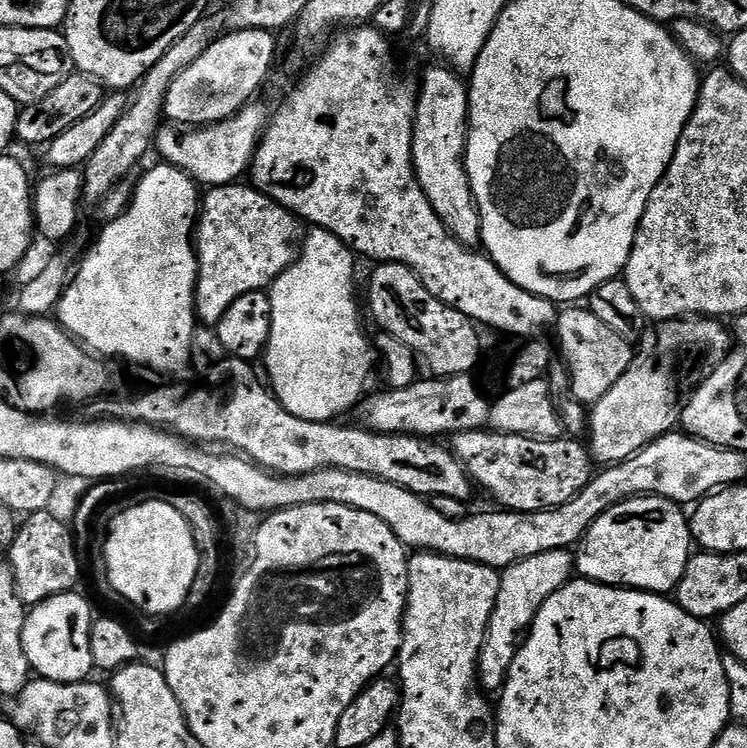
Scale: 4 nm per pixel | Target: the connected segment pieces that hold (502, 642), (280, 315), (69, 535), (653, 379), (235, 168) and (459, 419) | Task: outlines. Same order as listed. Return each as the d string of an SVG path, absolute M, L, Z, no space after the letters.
M550 550L546 554L534 554L534 558L526 558L503 569L498 598L494 602L492 617L488 623L488 633L484 635L484 649L480 651L480 668L507 670L512 665L512 659L516 657L522 633L532 627L532 620L546 602L546 598L550 598L550 594L569 583L573 576L574 556L568 550Z
M312 228L309 233L303 237L296 261L272 283L270 289L272 339L268 342L266 356L272 360L284 357L269 370L267 379L280 405L290 414L307 420L332 422L343 417L340 415L356 403L359 405L365 395L364 379L368 376L368 364L364 355L368 352L368 340L360 333L360 316L356 313L357 257L334 234L321 228Z
M51 511L33 512L21 523L18 538L14 538L14 546L6 553L6 562L12 568L14 582L18 586L18 598L22 598L25 606L41 604L43 600L54 598L63 592L73 591L80 580L80 556L78 545L74 539L74 532L56 516L51 516Z
M685 318L683 320L669 320L659 325L660 333L656 336L656 345L653 346L652 352L656 356L640 357L640 354L633 355L632 365L626 370L626 374L622 374L622 378L618 378L618 382L614 382L614 386L610 386L610 390L606 390L606 394L602 394L602 398L598 398L598 402L591 405L590 412L592 417L588 420L588 440L587 443L590 445L590 451L592 453L592 459L597 465L600 466L611 466L614 464L620 464L623 460L630 459L636 452L641 452L642 449L647 446L650 442L654 442L659 436L666 435L667 432L673 431L678 424L678 409L682 404L682 396L680 400L680 384L676 381L676 367L680 364L680 355L683 352L696 352L699 348L708 348L716 339L720 336L720 324L721 321L716 318Z
M249 106L243 112L234 114L229 120L217 124L196 126L183 136L176 126L164 126L156 134L155 151L160 151L161 161L173 164L185 174L191 176L197 185L207 186L211 180L224 180L227 184L235 184L240 176L252 167L252 159L256 147L260 145L270 119L269 109Z
M468 374L447 378L417 379L416 383L405 388L383 390L377 396L369 395L363 405L368 415L369 429L382 432L403 432L409 436L440 438L443 432L475 432L488 424L488 415L492 409L489 397L480 393L478 385Z

